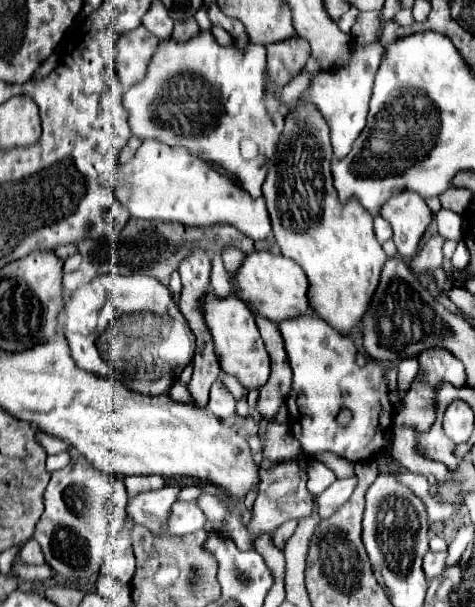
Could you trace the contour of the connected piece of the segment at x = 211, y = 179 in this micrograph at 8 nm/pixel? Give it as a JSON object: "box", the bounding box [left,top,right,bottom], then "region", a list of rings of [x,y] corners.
{"box":[107,140,271,240],"region":[[[145,140],[129,162],[111,170],[107,180],[131,218],[173,220],[199,228],[231,224],[253,240],[265,240],[271,232],[265,196],[253,198],[231,176],[191,156],[185,148],[171,148],[157,140]]]}

